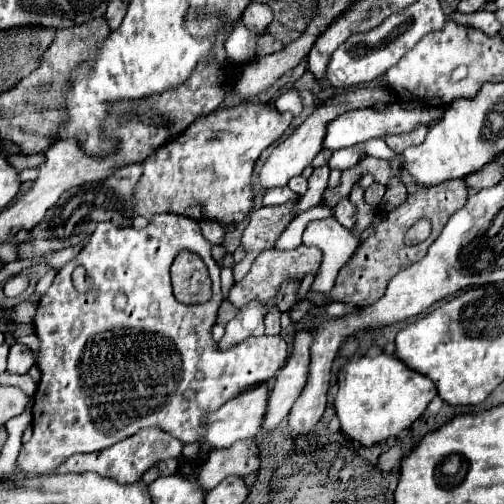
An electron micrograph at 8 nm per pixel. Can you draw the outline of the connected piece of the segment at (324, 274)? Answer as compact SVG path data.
M330 217L330 219L322 219L322 221L312 221L308 225L304 231L304 243L316 245L324 253L322 265L316 273L312 289L328 295L330 289L334 287L338 271L356 251L360 237L346 231L336 219Z

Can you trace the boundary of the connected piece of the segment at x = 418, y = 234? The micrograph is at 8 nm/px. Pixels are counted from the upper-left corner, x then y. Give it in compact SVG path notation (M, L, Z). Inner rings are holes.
M426 219L418 221L418 223L414 223L408 229L408 233L406 233L406 245L416 245L416 243L424 241L428 235L430 235L430 221L426 221Z

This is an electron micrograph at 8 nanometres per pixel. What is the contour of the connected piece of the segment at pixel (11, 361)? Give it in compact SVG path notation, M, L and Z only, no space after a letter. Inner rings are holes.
M14 343L10 347L10 355L8 355L8 371L10 373L26 373L30 367L34 365L34 357L30 347L22 345L22 343Z

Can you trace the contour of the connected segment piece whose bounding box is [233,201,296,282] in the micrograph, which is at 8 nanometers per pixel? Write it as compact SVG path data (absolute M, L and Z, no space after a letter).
M288 201L278 207L262 207L250 215L250 223L242 235L242 245L246 247L244 259L233 268L235 282L241 281L249 272L250 265L258 253L274 249L278 237L294 219L296 201Z

